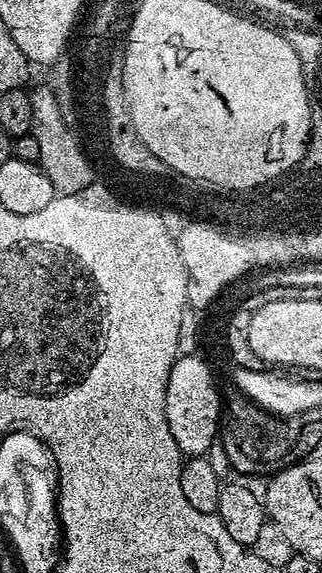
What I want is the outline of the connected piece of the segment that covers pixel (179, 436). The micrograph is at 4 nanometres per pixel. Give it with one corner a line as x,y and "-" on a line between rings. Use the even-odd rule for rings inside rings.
198,353
176,358
165,388
165,420
169,420
169,432
173,432
173,440
177,440
177,448
185,456
206,455
221,430
219,390
207,365
208,359

